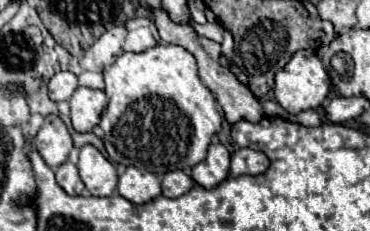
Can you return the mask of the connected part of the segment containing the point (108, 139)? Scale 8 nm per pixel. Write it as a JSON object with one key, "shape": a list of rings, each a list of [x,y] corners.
{"shape":[[[160,43],[142,53],[122,53],[116,57],[116,61],[110,67],[104,69],[104,81],[106,81],[106,89],[104,89],[106,93],[90,87],[78,87],[74,91],[74,95],[70,97],[70,119],[72,119],[72,127],[80,133],[92,131],[100,123],[100,127],[104,129],[104,147],[108,151],[110,161],[122,163],[126,167],[134,165],[158,177],[164,177],[164,173],[174,169],[190,171],[194,163],[206,159],[208,145],[212,137],[220,131],[222,117],[216,109],[216,99],[212,91],[198,79],[198,65],[192,53],[188,53],[180,45],[160,45]]]}

